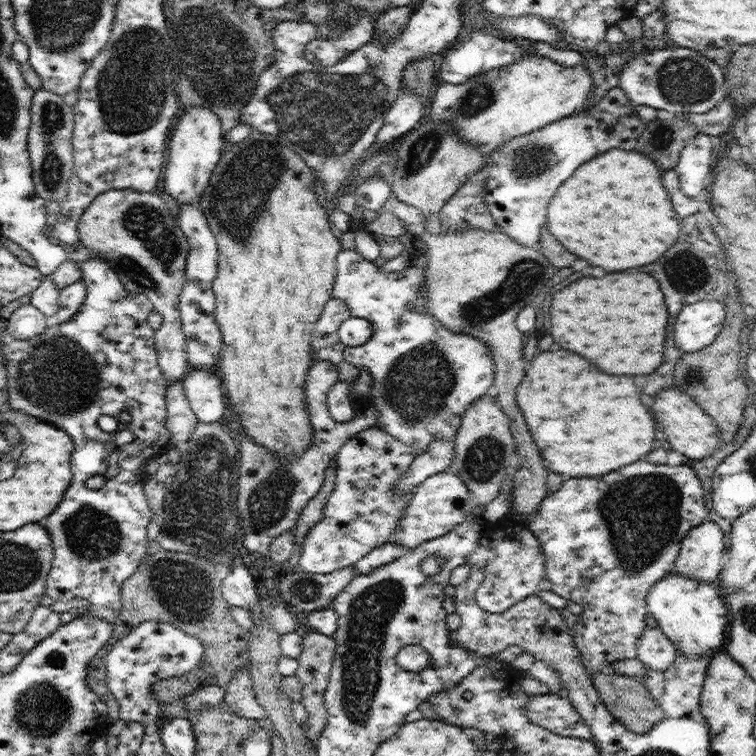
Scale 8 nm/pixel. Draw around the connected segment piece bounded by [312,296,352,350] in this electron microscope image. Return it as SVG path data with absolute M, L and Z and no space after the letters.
M330 297L330 300L325 304L324 311L316 328L312 334L312 350L320 350L320 348L334 345L338 338L338 330L340 324L351 318L352 314L346 306L346 301L338 297Z

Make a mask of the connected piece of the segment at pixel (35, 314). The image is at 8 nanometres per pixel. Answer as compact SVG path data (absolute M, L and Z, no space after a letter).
M31 302L22 304L10 316L7 332L18 340L30 340L42 336L47 327L47 317L32 305Z

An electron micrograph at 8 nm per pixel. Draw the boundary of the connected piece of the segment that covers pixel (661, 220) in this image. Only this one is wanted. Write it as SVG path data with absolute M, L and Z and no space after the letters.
M618 148L588 160L558 188L548 204L548 228L572 254L608 272L656 262L680 234L658 166L640 152Z

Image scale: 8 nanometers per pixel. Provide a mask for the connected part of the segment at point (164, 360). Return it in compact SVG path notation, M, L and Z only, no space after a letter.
M122 189L107 190L99 194L82 213L78 221L80 243L69 247L69 258L74 263L84 263L88 256L99 257L114 269L122 285L132 293L142 293L153 304L153 311L162 317L162 325L155 330L155 346L158 362L168 387L176 380L182 380L190 366L186 359L186 337L182 331L179 310L179 295L186 283L185 265L189 245L187 236L179 226L179 220L170 214L168 207L159 195L153 192L138 192L138 190Z

